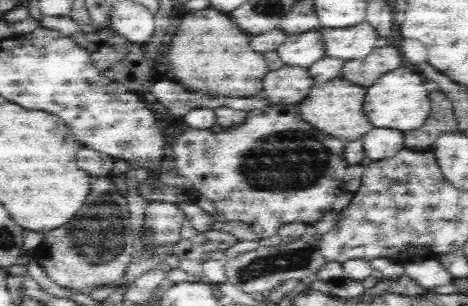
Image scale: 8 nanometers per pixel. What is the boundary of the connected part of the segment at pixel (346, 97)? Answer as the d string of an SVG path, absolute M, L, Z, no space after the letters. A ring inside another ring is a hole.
M334 78L328 83L316 83L308 95L308 99L304 99L300 103L300 115L306 123L318 127L320 131L326 131L332 137L344 139L344 141L354 141L360 139L362 135L366 135L372 127L370 121L364 117L362 105L364 105L364 97L366 97L366 89L352 85L348 81L342 81L342 78Z

